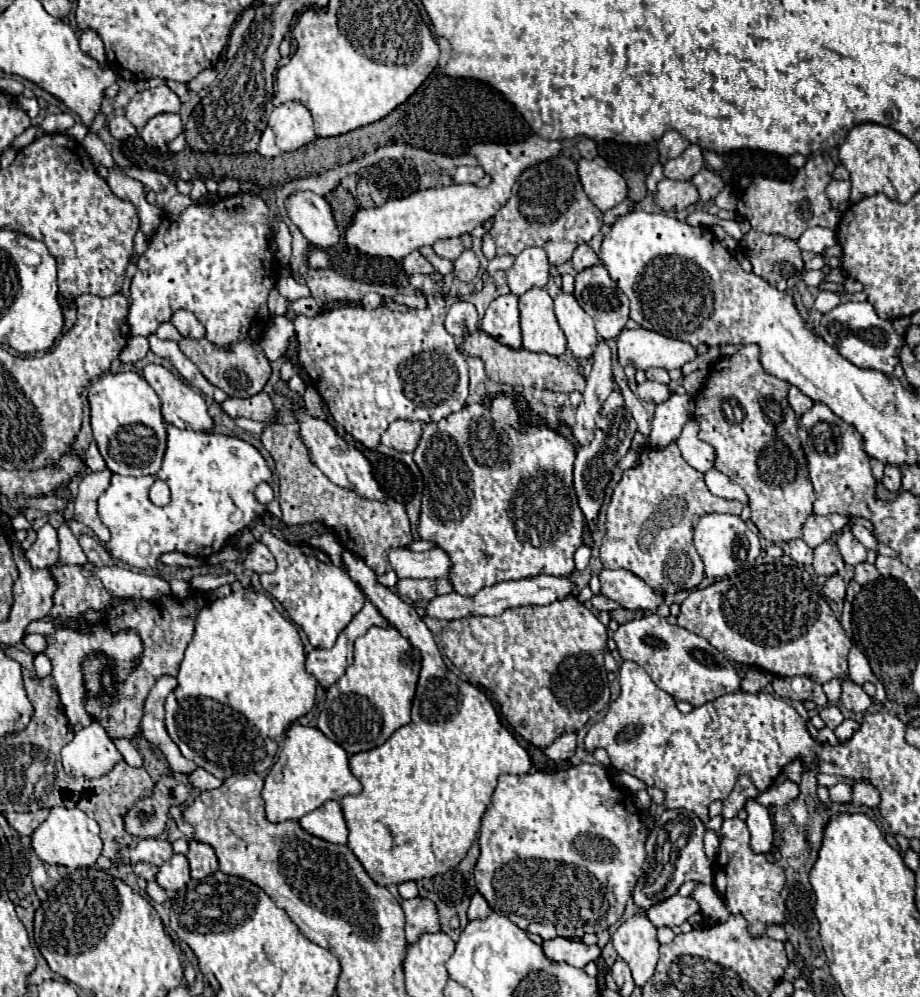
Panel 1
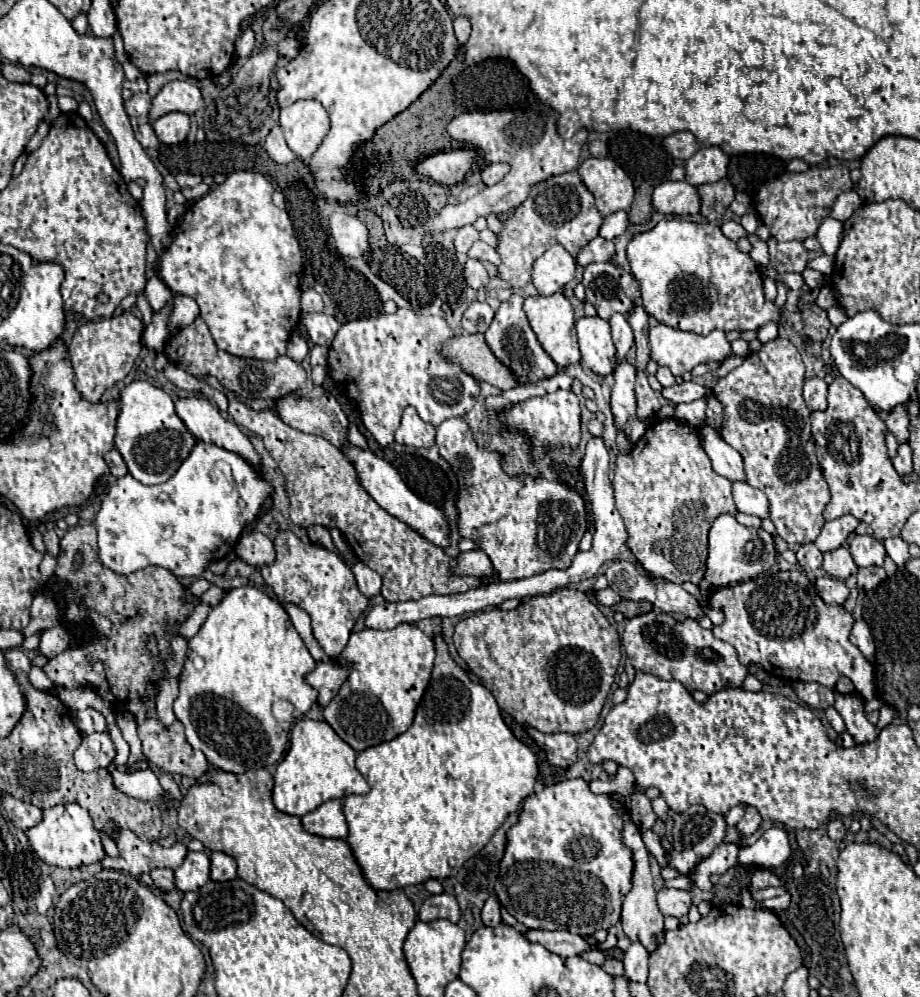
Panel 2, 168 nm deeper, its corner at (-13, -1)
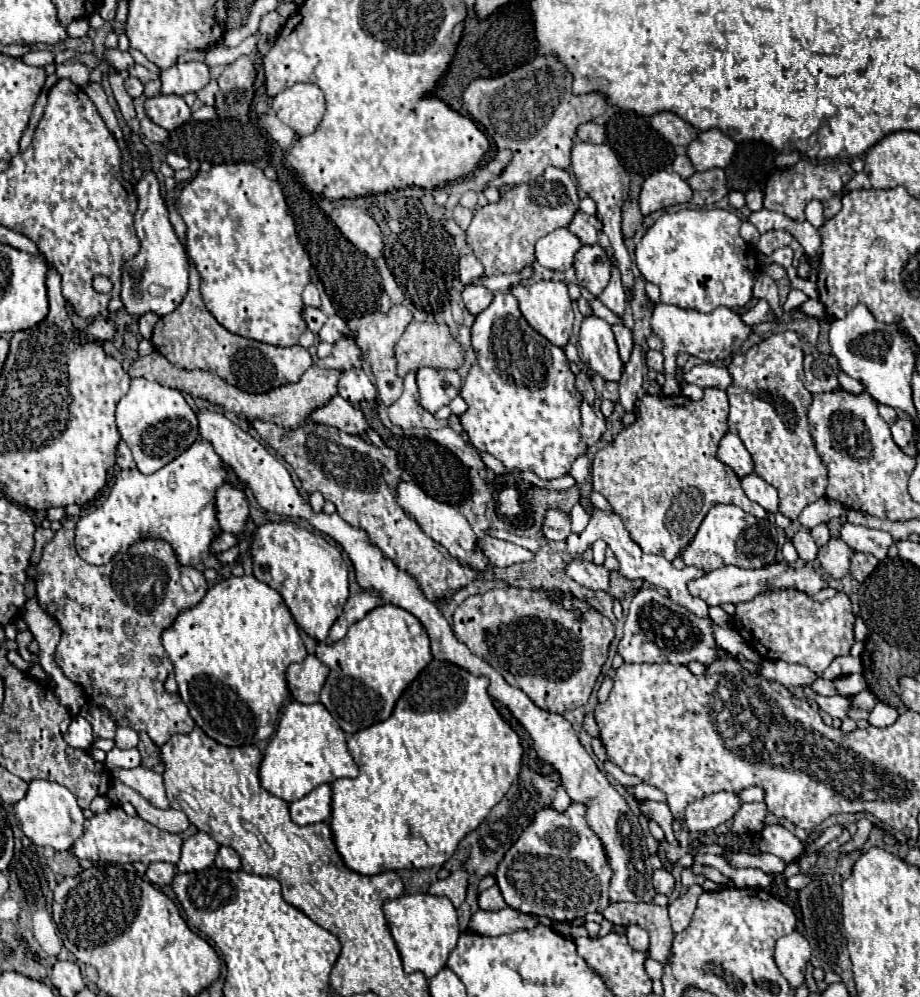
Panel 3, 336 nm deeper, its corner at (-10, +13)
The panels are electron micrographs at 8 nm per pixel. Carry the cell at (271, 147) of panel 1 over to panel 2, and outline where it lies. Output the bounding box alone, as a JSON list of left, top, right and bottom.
[264,126,296,164]

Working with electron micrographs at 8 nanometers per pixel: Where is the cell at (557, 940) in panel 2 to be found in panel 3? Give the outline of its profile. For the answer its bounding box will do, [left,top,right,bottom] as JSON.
[467,908,539,936]

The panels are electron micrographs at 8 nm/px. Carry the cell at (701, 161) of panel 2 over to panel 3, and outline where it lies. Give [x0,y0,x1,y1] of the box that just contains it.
[687,128,735,172]

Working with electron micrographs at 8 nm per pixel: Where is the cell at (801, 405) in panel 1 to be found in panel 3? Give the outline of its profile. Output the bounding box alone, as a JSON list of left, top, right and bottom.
[805,352,841,394]

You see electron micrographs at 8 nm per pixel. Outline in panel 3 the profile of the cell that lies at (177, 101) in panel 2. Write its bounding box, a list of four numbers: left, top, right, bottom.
[161,62,209,96]

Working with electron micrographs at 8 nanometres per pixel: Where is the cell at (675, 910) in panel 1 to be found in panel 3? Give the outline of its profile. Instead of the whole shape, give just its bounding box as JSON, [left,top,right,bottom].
[653,868,675,896]

